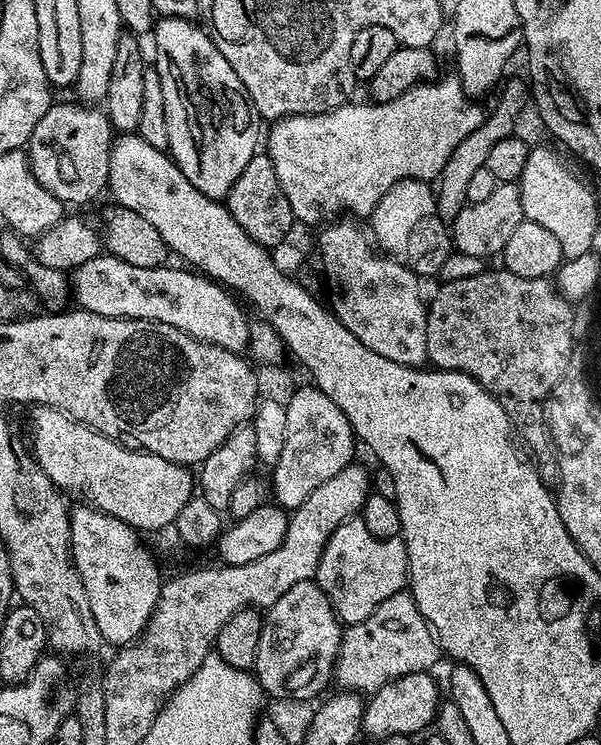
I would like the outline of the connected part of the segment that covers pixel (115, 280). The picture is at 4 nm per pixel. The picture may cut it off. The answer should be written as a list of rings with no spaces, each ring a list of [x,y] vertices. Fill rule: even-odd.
[[[95,256],[73,273],[70,284],[73,301],[86,312],[104,317],[162,321],[206,344],[245,353],[251,343],[251,327],[236,298],[223,285],[201,273],[168,267],[132,266],[117,256]]]

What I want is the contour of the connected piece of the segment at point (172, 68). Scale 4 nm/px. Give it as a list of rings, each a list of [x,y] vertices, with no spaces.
[[[170,16],[157,19],[154,29],[154,37],[156,36],[156,61],[154,61],[154,67],[158,78],[162,82],[162,98],[166,106],[166,130],[168,131],[167,151],[170,153],[172,159],[175,160],[176,165],[182,170],[182,174],[186,174],[188,181],[190,181],[198,191],[206,194],[212,200],[223,201],[225,197],[227,197],[228,191],[234,186],[234,182],[238,182],[242,170],[246,170],[250,158],[257,155],[258,148],[256,148],[256,143],[258,143],[259,140],[261,143],[262,140],[262,128],[260,132],[262,120],[261,117],[256,115],[256,107],[252,104],[252,99],[248,97],[248,91],[242,86],[238,74],[234,74],[234,66],[230,66],[230,62],[226,62],[226,58],[222,58],[222,54],[216,45],[216,40],[213,39],[207,31],[204,33],[202,29],[195,28],[192,23],[193,21],[188,18]]]

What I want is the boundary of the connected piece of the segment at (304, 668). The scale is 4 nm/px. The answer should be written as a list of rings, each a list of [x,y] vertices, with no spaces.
[[[312,580],[298,582],[278,598],[263,613],[264,625],[258,638],[254,675],[272,700],[294,698],[311,701],[327,684],[331,685],[336,670],[336,655],[340,649],[342,625],[332,608],[330,598]]]

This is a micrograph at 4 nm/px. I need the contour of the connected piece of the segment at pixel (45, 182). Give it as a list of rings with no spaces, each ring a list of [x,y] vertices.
[[[53,103],[42,114],[42,122],[34,126],[34,134],[26,145],[28,164],[34,178],[65,205],[88,204],[108,187],[110,150],[114,129],[107,112],[96,106]]]

